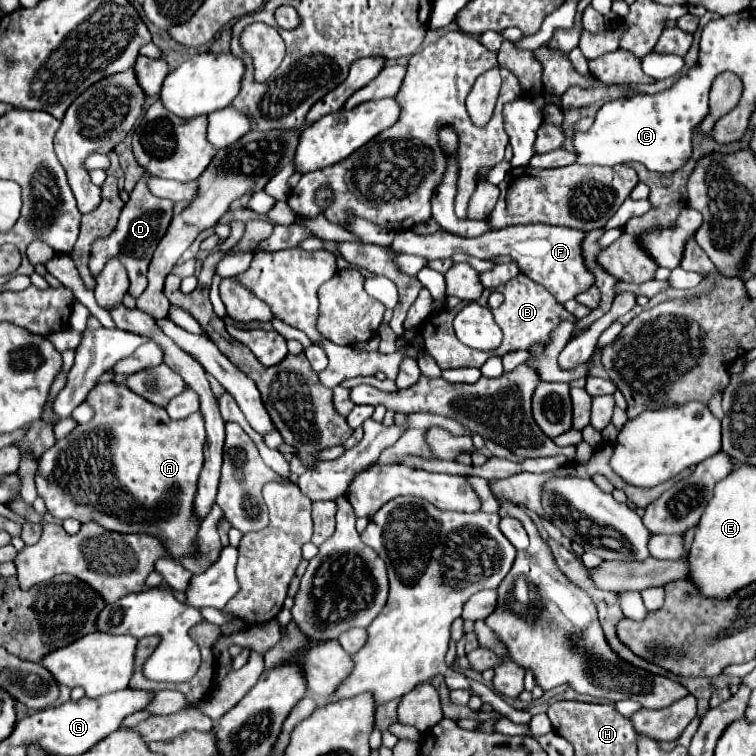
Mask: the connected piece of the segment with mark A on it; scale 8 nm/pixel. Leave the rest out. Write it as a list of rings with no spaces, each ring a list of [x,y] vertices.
[[[97,383],[87,395],[87,405],[95,413],[93,419],[87,425],[75,427],[67,439],[57,441],[37,459],[35,487],[47,511],[55,519],[73,517],[81,523],[95,521],[117,533],[151,533],[151,537],[162,539],[175,561],[189,557],[191,551],[197,553],[197,531],[201,521],[195,521],[195,489],[203,469],[203,415],[193,413],[187,419],[175,421],[163,407],[151,405],[151,401],[131,393],[125,383]]]

